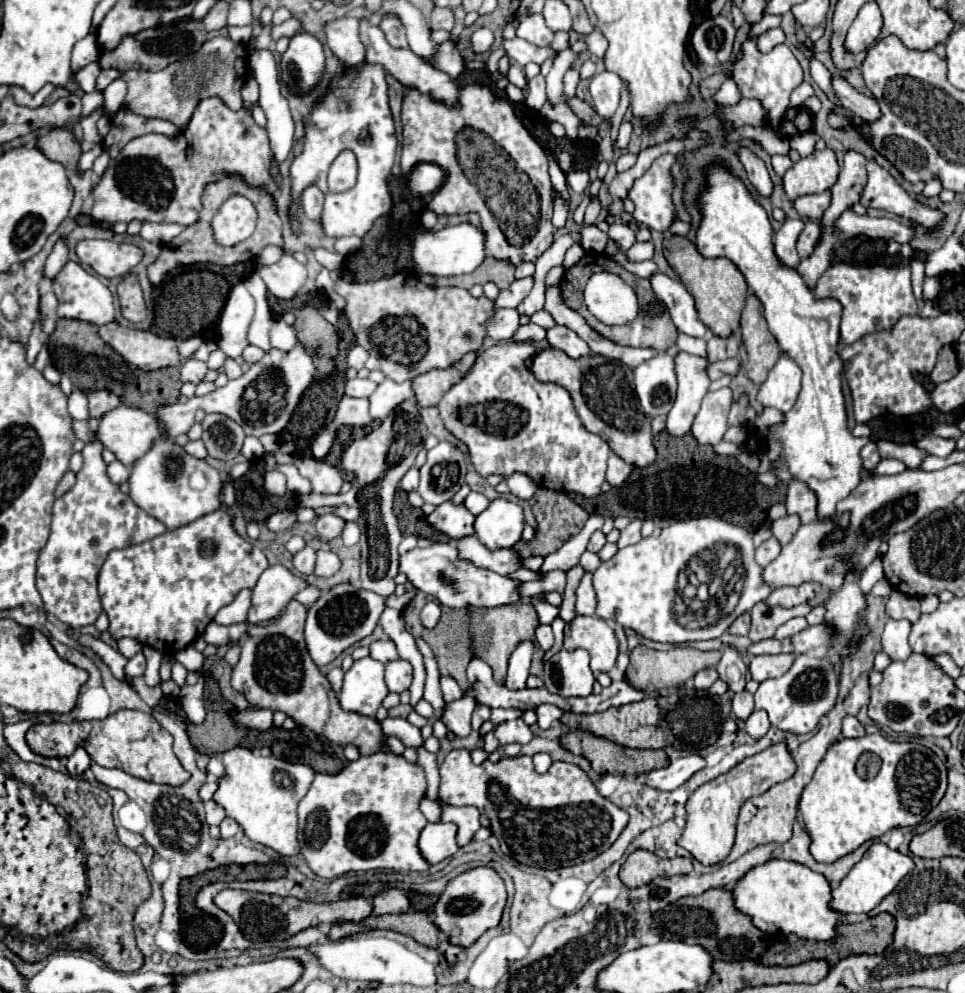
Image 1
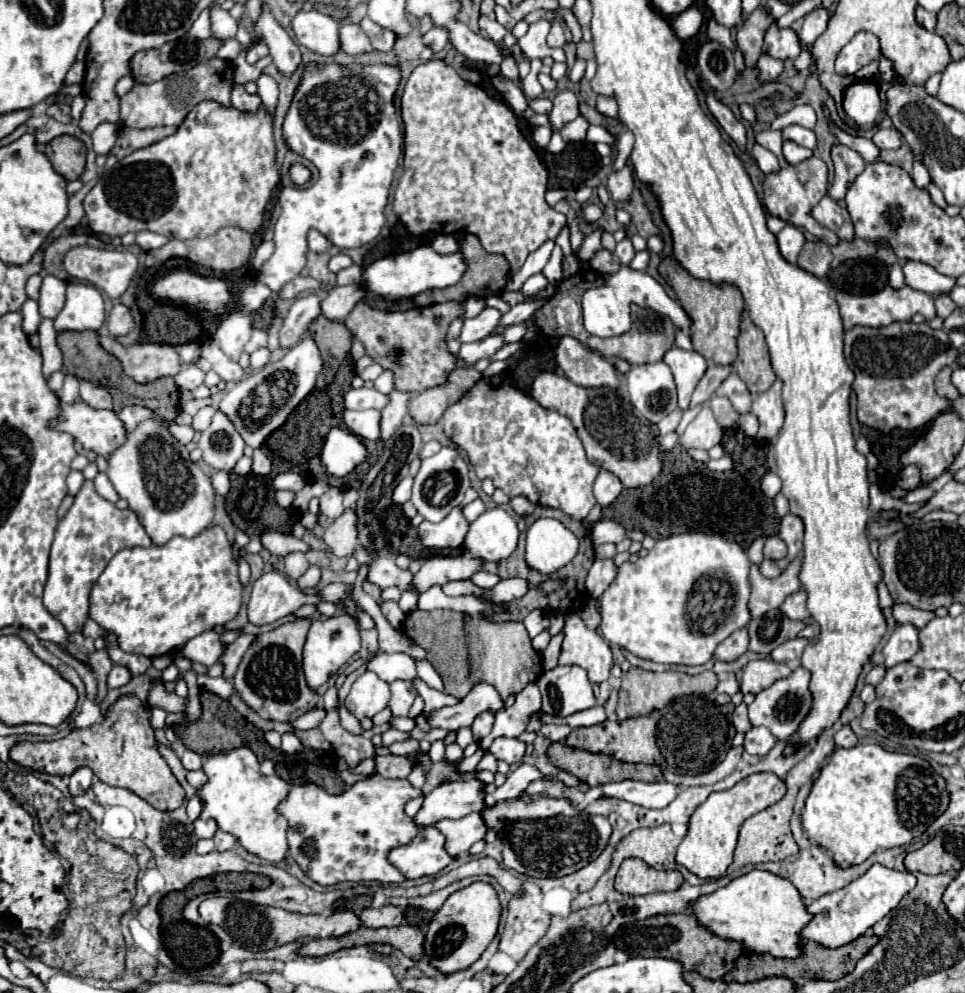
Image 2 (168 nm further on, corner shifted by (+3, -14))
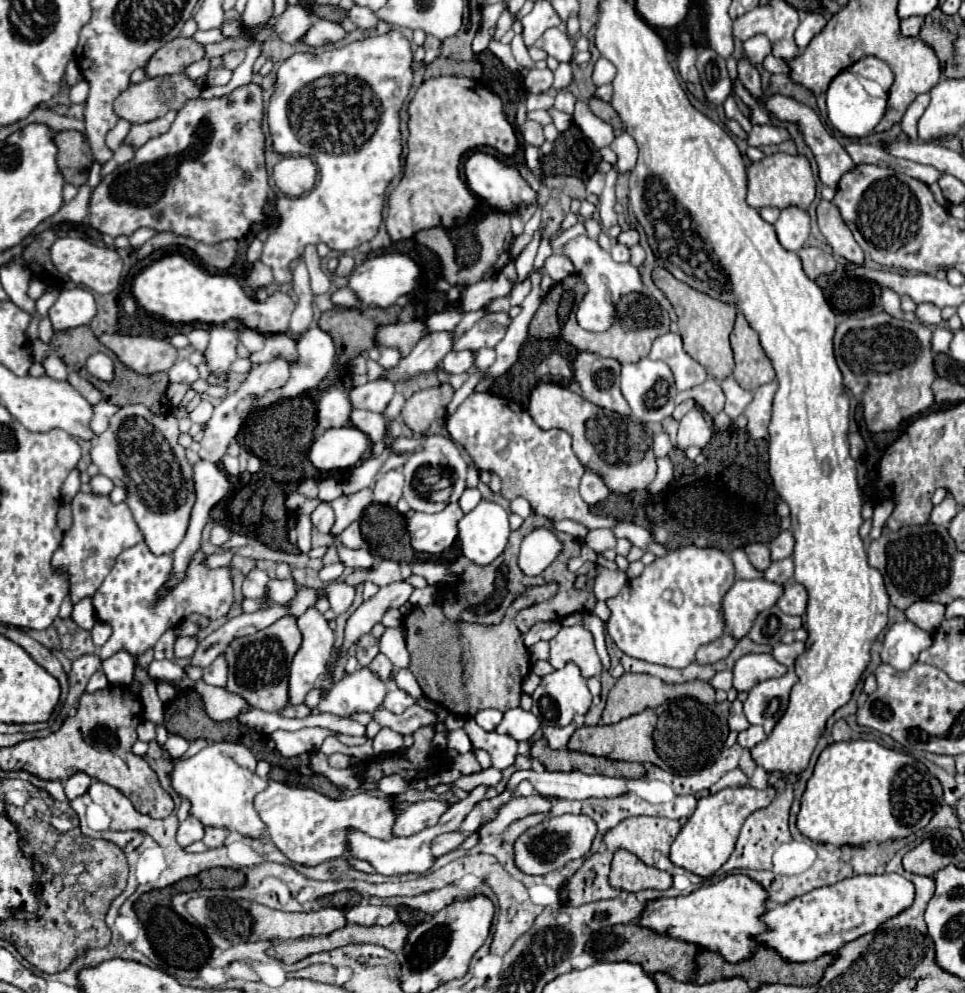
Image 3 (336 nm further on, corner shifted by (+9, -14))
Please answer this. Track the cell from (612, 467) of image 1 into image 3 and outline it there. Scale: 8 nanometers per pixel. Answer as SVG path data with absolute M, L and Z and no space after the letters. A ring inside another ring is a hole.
M586 471L582 481L580 481L580 495L582 499L588 503L588 505L594 505L594 503L600 503L608 497L608 487L604 485L602 477L596 475L594 471Z

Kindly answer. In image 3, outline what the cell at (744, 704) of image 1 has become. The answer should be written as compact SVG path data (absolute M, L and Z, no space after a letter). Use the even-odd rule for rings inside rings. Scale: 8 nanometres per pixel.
M734 701L732 707L730 707L730 717L728 717L728 725L732 731L744 731L750 727L748 719L744 717L744 711L742 711L742 701Z

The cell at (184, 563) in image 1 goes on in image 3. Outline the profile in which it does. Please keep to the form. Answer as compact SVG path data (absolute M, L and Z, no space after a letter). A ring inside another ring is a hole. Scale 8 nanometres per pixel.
M138 543L120 553L116 565L100 585L94 595L94 609L100 621L112 627L110 639L100 647L98 657L104 661L118 651L128 651L132 655L144 653L148 647L156 645L158 637L168 629L176 627L184 615L200 613L208 619L224 617L234 601L232 595L232 575L228 567L208 569L204 565L204 555L198 553L186 573L186 579L174 587L164 599L158 599L158 589L172 571L172 555L154 555L146 543Z

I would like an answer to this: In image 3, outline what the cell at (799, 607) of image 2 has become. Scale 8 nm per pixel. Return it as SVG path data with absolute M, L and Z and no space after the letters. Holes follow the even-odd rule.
M788 583L776 605L788 615L804 615L808 605L808 593L800 583Z

